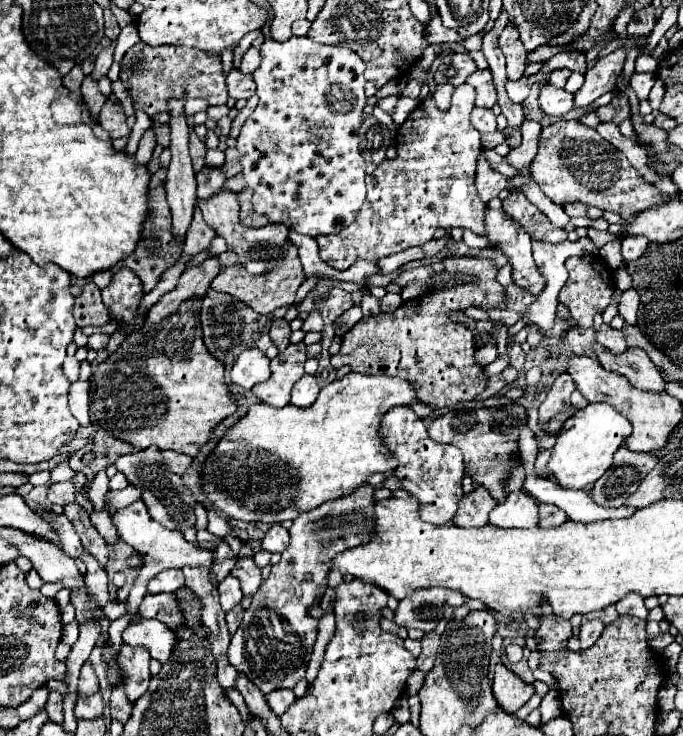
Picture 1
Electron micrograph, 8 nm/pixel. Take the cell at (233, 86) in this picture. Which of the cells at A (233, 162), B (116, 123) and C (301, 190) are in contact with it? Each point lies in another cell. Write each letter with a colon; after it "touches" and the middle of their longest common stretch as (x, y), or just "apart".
A: apart
B: apart
C: touches (254, 83)

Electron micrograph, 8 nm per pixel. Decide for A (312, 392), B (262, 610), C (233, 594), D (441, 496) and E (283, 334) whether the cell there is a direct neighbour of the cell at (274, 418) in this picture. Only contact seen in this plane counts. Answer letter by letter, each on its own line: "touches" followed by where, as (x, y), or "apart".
A: touches (306, 406)
B: touches (330, 500)
C: apart
D: touches (381, 437)
E: apart

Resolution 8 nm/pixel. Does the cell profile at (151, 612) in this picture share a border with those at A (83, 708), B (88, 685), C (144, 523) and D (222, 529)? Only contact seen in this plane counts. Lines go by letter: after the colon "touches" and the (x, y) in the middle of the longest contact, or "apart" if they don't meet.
A: apart
B: apart
C: touches (140, 602)
D: apart

